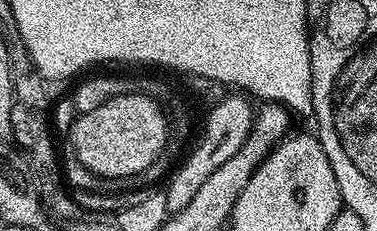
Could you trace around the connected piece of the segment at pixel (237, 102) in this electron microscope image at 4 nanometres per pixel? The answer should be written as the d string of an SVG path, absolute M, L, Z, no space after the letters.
M232 92L207 111L209 114L204 118L204 131L201 132L196 147L192 146L187 151L188 159L186 159L186 154L183 161L171 171L170 177L167 179L166 189L163 193L168 201L167 209L169 211L175 212L186 208L186 204L190 204L191 198L198 193L198 188L202 188L206 179L220 165L226 164L226 160L230 160L230 156L234 156L234 152L238 152L238 148L242 148L242 144L246 144L246 136L250 136L254 117L254 106L251 104L253 105L243 93Z

